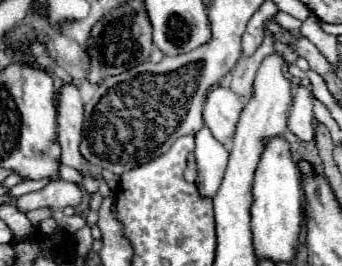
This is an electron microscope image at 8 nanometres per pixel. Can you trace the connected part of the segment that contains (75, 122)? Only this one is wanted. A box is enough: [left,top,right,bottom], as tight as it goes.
[58,84,98,194]

